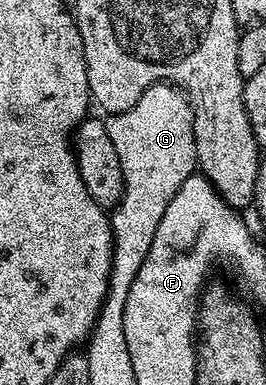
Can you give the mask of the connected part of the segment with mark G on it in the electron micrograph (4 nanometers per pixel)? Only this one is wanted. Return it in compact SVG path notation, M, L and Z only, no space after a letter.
M170 84L150 85L131 109L106 118L109 139L117 150L117 159L123 172L123 200L116 209L110 210L111 234L113 235L113 259L107 284L109 309L115 315L122 314L129 287L149 255L153 235L165 216L169 199L177 195L177 187L196 172L195 132L193 111L182 89Z

